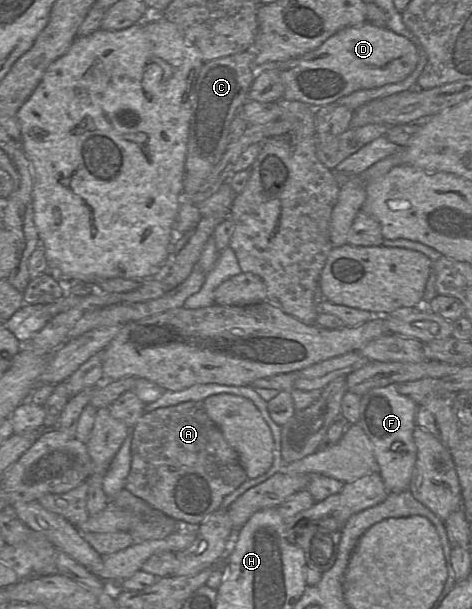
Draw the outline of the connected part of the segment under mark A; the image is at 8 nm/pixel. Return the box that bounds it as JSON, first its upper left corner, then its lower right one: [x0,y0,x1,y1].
[124,401,248,527]

